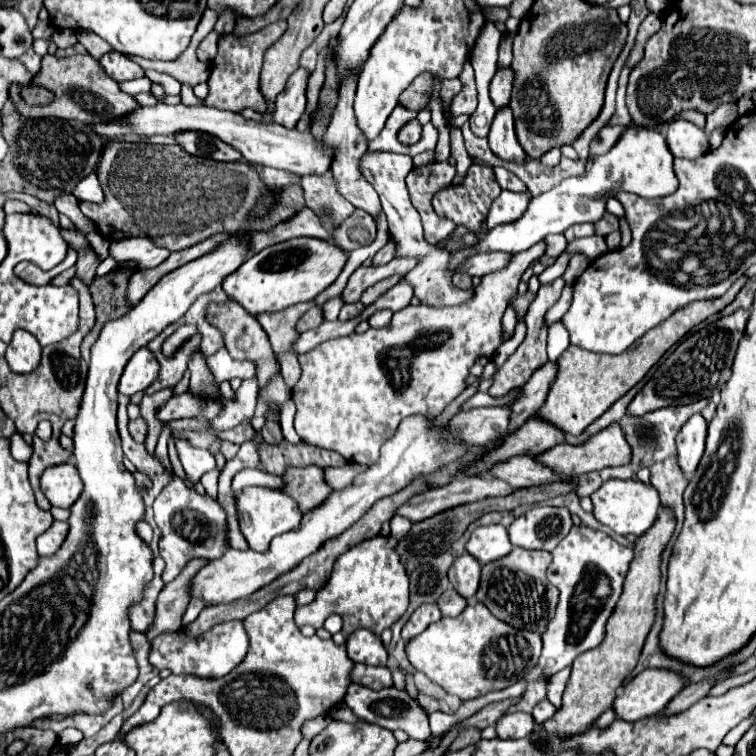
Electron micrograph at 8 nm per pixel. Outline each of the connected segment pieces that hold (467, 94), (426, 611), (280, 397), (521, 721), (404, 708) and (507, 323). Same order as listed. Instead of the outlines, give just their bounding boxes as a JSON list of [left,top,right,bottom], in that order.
[[451,64,477,114],[401,604,441,642],[255,372,291,418],[497,712,535,738],[343,684,431,740],[503,306,517,338]]

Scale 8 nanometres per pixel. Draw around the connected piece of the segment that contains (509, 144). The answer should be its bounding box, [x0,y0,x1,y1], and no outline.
[489,108,525,162]

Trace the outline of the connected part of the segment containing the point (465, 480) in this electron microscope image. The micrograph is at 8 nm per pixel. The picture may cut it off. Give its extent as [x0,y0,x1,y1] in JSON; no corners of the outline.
[397,474,513,522]

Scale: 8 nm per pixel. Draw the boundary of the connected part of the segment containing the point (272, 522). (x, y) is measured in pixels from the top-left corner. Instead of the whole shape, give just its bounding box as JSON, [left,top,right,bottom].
[235,488,301,552]

